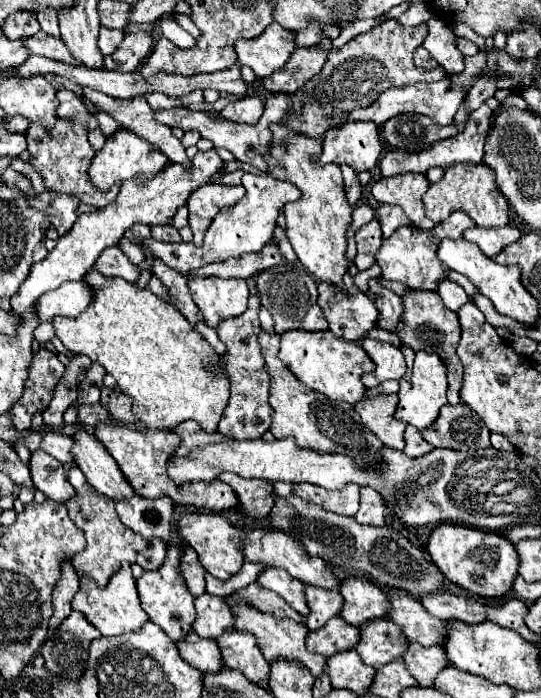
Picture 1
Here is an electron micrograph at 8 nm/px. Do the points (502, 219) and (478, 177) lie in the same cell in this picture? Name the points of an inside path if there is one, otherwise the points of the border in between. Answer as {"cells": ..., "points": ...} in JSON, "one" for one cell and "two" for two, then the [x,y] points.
{"cells":"one","points":[[484,198]]}

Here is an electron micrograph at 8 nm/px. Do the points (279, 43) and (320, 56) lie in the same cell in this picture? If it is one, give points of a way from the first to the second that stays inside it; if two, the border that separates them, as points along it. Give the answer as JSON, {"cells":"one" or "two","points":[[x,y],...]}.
{"cells":"two","points":[[262,80],[271,76],[277,69],[285,66],[297,47]]}

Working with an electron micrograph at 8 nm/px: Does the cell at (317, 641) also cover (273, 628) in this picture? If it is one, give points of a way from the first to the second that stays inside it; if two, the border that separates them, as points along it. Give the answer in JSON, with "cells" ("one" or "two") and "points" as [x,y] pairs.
{"cells":"two","points":[[309,631],[307,637],[307,647],[309,648],[309,651],[311,651],[311,653],[321,654],[322,656],[325,656],[327,659]]}

